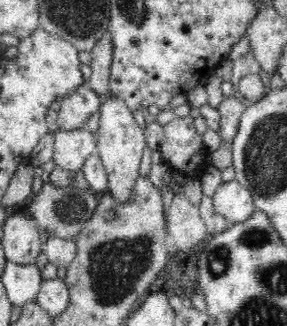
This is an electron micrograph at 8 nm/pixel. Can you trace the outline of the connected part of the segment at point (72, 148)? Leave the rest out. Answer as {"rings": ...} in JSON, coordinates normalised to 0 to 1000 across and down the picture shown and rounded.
{"rings":[[[314,396],[199,399],[188,408],[185,488],[233,525],[279,525],[293,491],[338,454],[338,423]]]}

